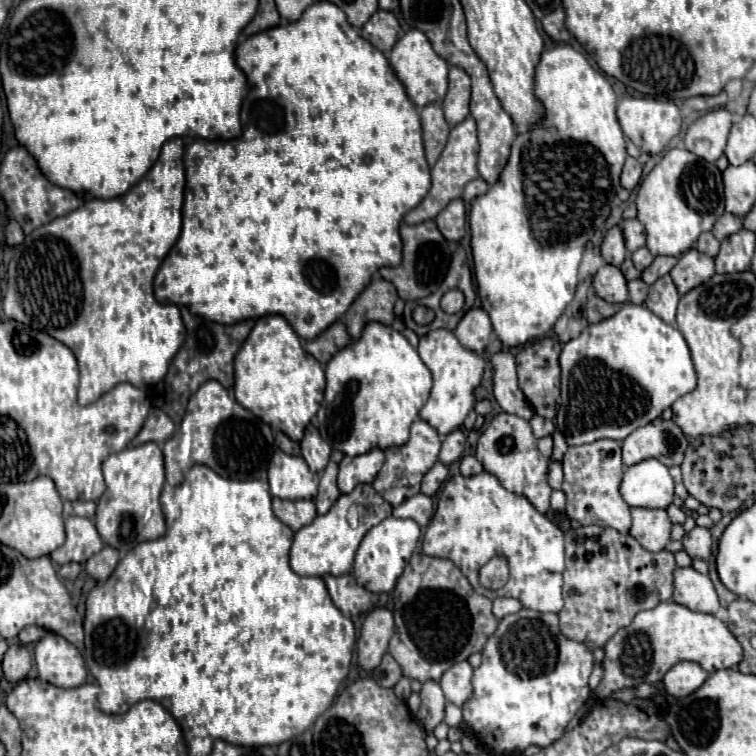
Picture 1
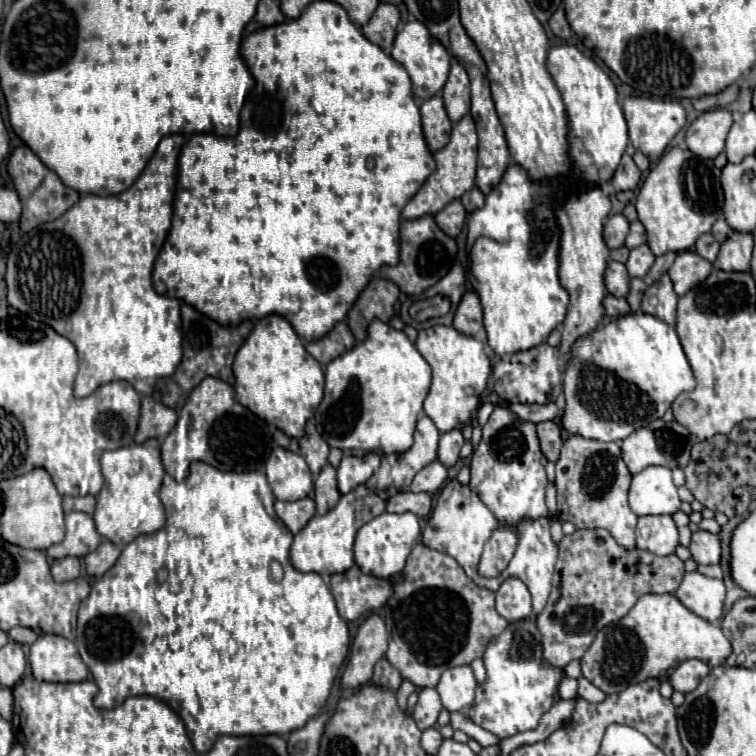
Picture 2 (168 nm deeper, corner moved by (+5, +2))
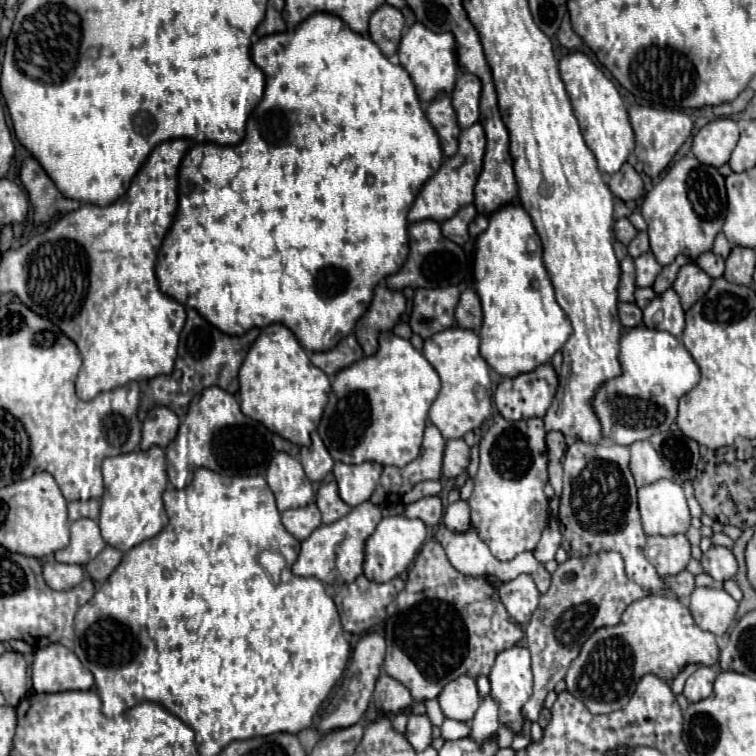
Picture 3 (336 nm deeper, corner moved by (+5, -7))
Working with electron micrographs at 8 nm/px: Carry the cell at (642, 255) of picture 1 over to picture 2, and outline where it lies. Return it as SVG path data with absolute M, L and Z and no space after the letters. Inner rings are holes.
M641 245L641 247L631 249L629 261L625 265L627 265L627 271L631 277L645 277L647 271L651 269L653 261L655 261L655 255L651 253L651 249L647 245Z

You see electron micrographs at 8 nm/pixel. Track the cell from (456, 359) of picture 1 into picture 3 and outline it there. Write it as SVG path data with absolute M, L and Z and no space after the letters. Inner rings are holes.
M447 328L425 340L423 356L441 378L441 390L429 408L431 424L439 428L445 440L463 438L465 432L477 430L491 414L491 378L489 366L479 352L479 336L473 330Z

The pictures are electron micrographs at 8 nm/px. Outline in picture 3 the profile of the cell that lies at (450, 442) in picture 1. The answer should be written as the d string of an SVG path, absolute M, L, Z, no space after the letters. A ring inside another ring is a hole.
M463 438L447 440L443 456L443 476L457 478L469 464L469 446Z

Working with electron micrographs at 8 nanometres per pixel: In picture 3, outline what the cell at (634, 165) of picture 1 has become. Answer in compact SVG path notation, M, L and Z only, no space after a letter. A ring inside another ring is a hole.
M623 164L621 170L609 178L609 190L621 200L639 200L643 196L643 180L631 164Z

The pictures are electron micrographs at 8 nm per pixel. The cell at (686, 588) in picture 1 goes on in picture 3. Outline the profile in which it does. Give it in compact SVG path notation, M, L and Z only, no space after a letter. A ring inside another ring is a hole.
M695 588L689 596L689 612L701 630L723 636L735 620L737 602L725 592L715 588Z

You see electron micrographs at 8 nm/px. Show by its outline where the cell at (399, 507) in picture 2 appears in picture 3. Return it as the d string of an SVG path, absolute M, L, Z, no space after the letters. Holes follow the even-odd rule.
M427 496L405 506L407 518L419 518L427 526L437 526L441 522L441 514L443 514L443 504L439 496Z

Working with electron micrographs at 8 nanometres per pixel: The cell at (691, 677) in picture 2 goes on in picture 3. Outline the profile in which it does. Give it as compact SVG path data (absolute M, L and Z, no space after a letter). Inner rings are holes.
M699 666L685 682L685 690L683 690L683 696L689 700L689 702L699 702L703 698L707 698L713 690L713 682L717 678L717 672L709 666Z

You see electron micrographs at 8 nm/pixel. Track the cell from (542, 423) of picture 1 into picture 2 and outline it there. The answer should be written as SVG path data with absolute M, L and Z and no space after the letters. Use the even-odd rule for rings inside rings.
M543 421L537 425L537 435L541 441L541 451L549 461L557 461L559 459L559 451L563 445L561 439L561 427L555 421Z

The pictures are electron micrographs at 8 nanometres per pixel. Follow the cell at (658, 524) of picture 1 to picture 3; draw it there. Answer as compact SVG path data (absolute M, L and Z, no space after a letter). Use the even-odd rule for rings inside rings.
M671 534L671 536L649 536L645 544L645 558L655 566L655 570L665 574L679 574L685 570L691 550L689 542L683 534Z

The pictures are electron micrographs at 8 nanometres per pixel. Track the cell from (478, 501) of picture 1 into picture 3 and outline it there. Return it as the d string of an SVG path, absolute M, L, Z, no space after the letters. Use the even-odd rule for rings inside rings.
M439 524L435 540L443 546L449 562L453 564L455 570L459 570L461 574L467 576L475 576L475 578L487 578L487 576L495 576L501 582L509 582L513 578L517 578L519 574L531 574L539 594L545 594L549 590L549 582L551 582L551 574L547 572L547 568L533 556L533 552L525 552L521 556L515 556L511 562L499 562L491 556L487 544L479 538L479 532L475 530L475 526L469 526L465 532L451 532L445 524Z

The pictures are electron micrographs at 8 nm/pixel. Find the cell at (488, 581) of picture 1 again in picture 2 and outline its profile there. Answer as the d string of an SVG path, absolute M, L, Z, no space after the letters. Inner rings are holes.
M497 405L489 421L483 425L483 437L479 447L471 457L471 491L479 495L485 507L497 517L499 527L493 531L485 543L483 557L479 563L479 573L485 577L499 575L511 561L517 545L517 525L525 519L539 519L547 515L545 507L545 467L539 463L543 457L539 449L539 439L535 433L535 423L521 421L509 407Z

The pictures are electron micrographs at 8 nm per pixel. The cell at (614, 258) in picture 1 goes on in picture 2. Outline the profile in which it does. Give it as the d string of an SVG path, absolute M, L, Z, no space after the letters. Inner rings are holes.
M617 213L605 221L605 243L609 245L609 249L621 247L625 243L627 233L629 233L629 221L625 219L625 215Z

